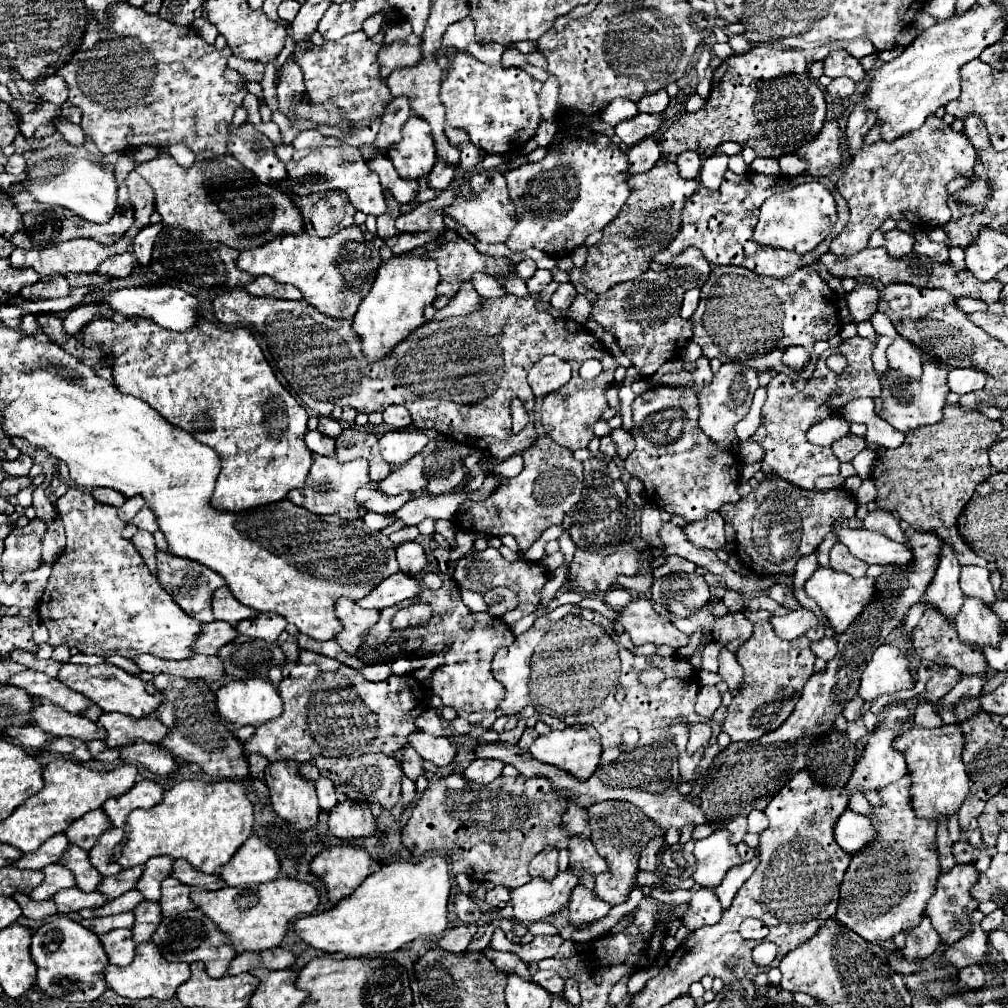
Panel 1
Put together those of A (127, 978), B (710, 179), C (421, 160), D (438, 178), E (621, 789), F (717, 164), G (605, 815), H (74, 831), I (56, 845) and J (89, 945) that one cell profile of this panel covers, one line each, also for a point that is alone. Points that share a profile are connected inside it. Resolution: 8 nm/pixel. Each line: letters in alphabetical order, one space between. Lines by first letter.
A
B F
C
D
E
G
H
I
J

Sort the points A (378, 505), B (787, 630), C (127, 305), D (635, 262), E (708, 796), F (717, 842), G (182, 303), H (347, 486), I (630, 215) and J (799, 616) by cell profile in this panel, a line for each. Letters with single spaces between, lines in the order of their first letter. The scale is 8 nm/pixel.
A
B J
C G
D I
E
F
H

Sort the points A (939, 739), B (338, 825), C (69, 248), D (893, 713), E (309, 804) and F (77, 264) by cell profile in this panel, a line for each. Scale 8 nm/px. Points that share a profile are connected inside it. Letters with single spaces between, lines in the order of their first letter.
A
B
C F
D
E

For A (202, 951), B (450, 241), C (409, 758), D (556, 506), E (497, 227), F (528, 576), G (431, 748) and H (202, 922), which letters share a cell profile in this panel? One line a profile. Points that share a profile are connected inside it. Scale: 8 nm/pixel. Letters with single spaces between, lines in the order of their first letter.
A H
B
C
D
E
F
G

